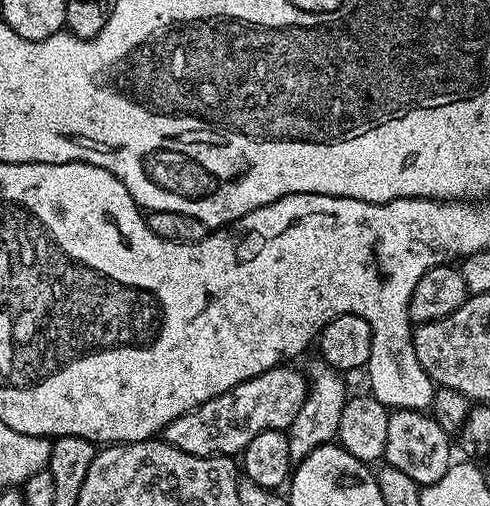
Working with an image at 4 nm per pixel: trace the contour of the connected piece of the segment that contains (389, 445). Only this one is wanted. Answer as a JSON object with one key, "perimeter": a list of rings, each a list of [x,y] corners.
{"perimeter":[[[394,410],[389,413],[386,428],[386,452],[383,461],[389,466],[406,472],[410,480],[426,487],[442,480],[454,464],[452,458],[453,439],[438,425],[431,413],[422,410]]]}

